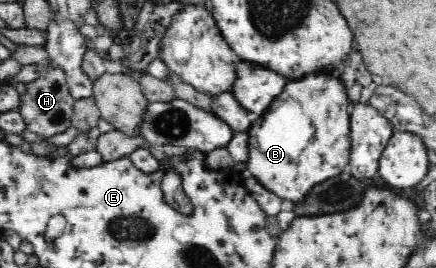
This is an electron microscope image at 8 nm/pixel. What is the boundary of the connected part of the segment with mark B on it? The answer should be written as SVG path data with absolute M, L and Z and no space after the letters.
M311 75L309 79L301 78L301 83L289 83L285 93L269 107L269 111L252 120L251 129L247 132L249 153L246 163L249 171L265 189L283 201L305 201L311 187L323 183L325 179L337 177L341 167L349 163L352 149L350 115L347 113L349 104L343 85L327 75Z

